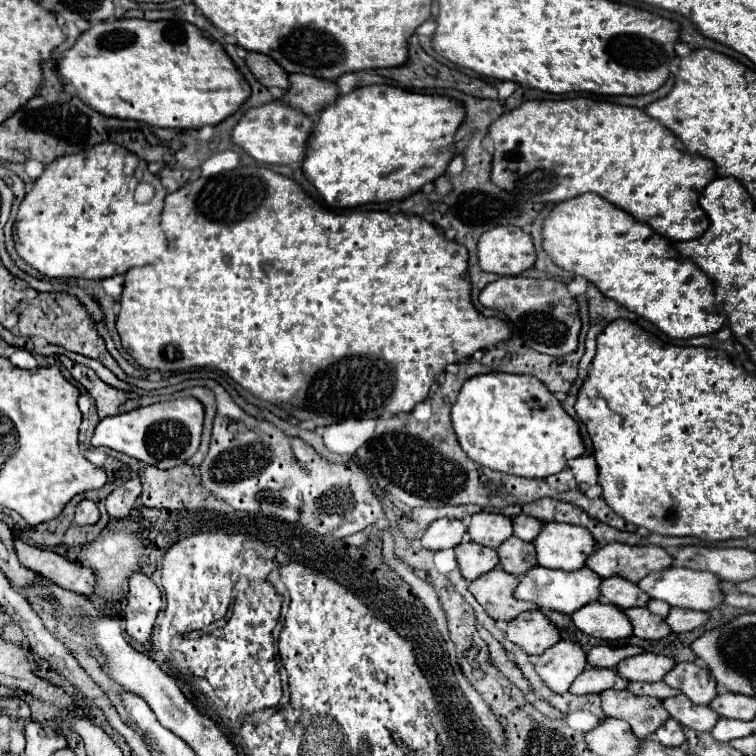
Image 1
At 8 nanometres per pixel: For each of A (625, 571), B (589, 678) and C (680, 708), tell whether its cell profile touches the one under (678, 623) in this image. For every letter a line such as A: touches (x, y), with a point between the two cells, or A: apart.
A: apart
B: apart
C: apart

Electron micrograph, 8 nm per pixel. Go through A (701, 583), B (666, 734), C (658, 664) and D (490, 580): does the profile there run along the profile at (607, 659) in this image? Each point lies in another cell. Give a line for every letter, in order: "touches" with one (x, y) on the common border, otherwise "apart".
A: apart
B: apart
C: touches (627, 657)
D: apart

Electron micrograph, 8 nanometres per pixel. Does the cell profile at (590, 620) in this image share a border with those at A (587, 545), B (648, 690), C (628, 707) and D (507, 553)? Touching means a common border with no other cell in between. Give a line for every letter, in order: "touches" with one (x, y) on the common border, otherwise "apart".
A: apart
B: apart
C: apart
D: apart

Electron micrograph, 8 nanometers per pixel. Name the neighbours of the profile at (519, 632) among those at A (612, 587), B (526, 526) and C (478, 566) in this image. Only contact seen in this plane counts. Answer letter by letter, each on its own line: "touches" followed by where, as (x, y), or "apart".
A: apart
B: apart
C: apart

